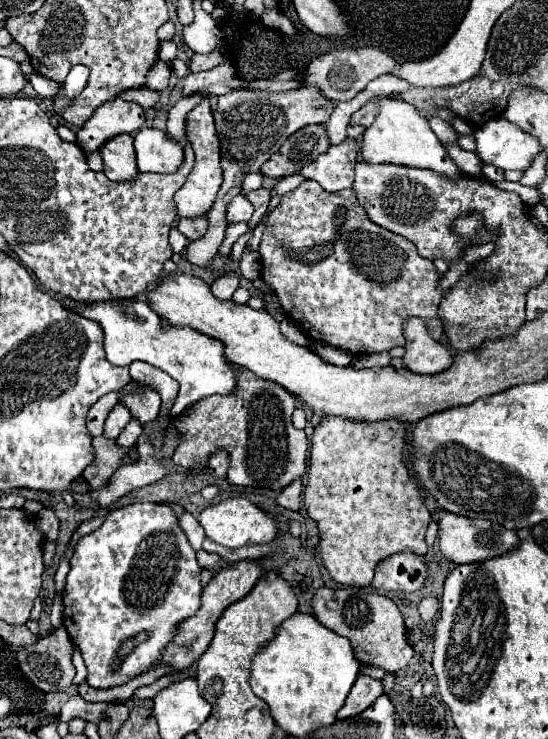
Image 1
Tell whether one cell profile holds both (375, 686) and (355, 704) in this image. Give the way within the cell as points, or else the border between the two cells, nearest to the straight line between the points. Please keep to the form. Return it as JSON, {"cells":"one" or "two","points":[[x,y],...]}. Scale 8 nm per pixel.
{"cells":"one","points":[[370,696]]}

